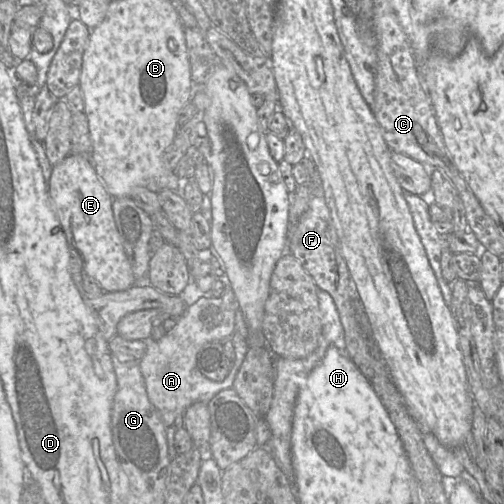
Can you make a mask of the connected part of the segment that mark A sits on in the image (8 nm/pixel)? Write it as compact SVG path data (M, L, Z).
M224 275L224 290L219 297L201 297L188 306L177 319L176 325L159 340L145 340L147 348L139 360L139 366L145 381L148 398L159 412L166 427L169 427L179 414L184 415L186 409L194 403L208 402L221 390L233 388L238 370L230 370L226 378L214 382L206 378L197 367L197 353L208 342L230 338L235 332L235 314L239 309L238 301L232 286Z

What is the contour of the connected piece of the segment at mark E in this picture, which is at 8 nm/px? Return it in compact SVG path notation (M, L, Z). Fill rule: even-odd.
M69 154L53 166L48 190L68 246L75 250L82 260L83 272L95 279L105 292L124 291L134 286L137 281L113 215L113 197L98 177L91 162L91 154L90 157Z

